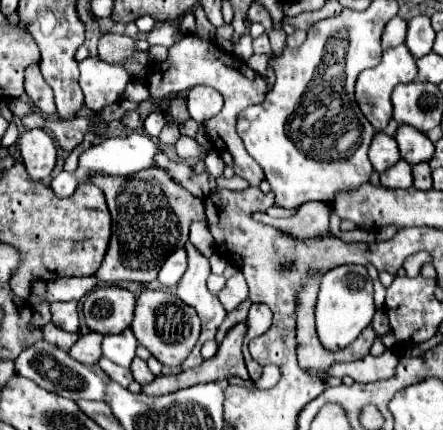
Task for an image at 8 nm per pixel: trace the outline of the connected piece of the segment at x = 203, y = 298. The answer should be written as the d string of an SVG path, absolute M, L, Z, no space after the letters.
M186 244L186 250L188 250L188 270L184 272L182 280L176 286L176 296L198 312L198 316L202 320L202 334L200 334L194 350L190 352L190 356L184 360L182 370L200 366L202 344L206 340L214 340L218 326L226 318L226 310L222 308L220 300L216 296L212 296L206 288L206 278L210 276L208 258L204 258L192 244Z

